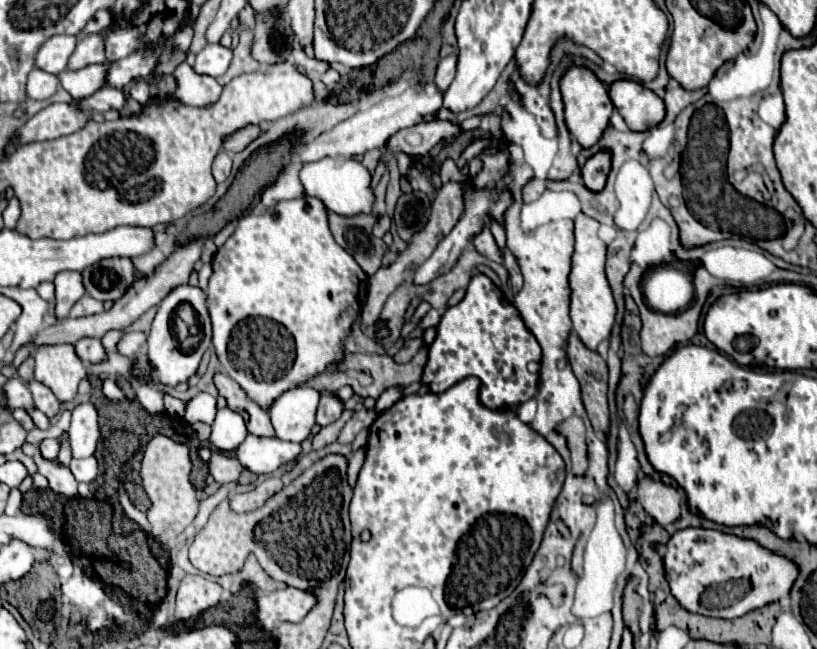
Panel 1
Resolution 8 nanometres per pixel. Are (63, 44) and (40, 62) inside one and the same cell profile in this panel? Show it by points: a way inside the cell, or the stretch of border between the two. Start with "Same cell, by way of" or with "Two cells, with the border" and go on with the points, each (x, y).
Same cell, by way of (53, 50)

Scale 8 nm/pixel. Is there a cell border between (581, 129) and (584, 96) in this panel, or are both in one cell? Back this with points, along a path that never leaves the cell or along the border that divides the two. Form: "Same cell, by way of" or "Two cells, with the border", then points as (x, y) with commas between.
Same cell, by way of (586, 113)

